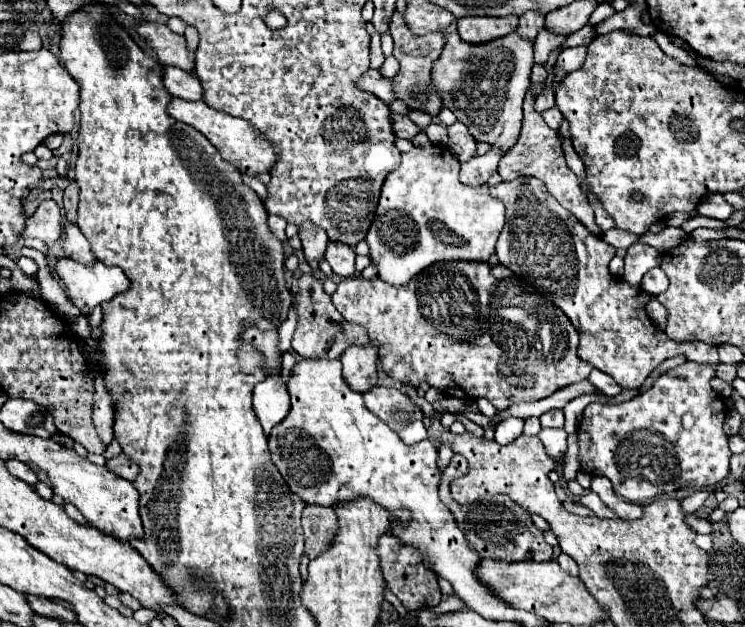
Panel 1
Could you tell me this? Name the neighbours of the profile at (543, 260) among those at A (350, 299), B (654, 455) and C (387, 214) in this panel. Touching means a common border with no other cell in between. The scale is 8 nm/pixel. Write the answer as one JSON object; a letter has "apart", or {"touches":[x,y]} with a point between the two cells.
{"A":{"touches":[553,304]},"B":{"touches":[700,362]},"C":{"touches":[504,215]}}

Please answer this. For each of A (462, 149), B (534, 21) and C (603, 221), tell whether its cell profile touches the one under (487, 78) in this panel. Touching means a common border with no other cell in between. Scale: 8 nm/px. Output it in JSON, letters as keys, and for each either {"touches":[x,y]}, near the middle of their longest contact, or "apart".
{"A":{"touches":[467,130]},"B":{"touches":[523,37]},"C":"apart"}

